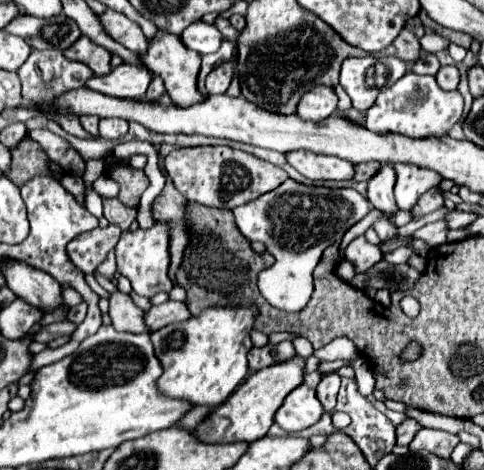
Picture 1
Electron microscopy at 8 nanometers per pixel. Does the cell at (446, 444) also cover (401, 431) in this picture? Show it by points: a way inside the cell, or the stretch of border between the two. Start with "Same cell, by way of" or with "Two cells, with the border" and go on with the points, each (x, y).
Two cells, with the border (409, 445), (410, 442), (416, 437), (416, 434), (418, 434), (420, 430), (423, 430), (423, 428)

